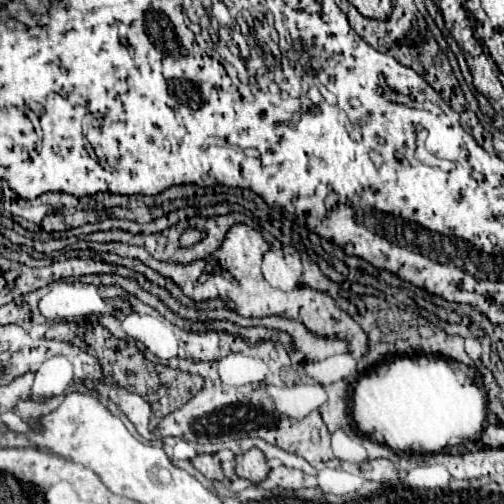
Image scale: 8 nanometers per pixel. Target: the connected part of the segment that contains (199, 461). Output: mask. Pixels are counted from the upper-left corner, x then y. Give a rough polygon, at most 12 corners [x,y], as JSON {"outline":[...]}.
{"outline":[[211,454],[191,462],[205,478],[225,480],[221,464]]}

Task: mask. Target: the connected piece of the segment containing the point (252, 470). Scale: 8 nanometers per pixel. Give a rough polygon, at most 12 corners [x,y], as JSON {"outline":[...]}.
{"outline":[[253,450],[235,458],[239,478],[259,484],[269,466],[263,452]]}

